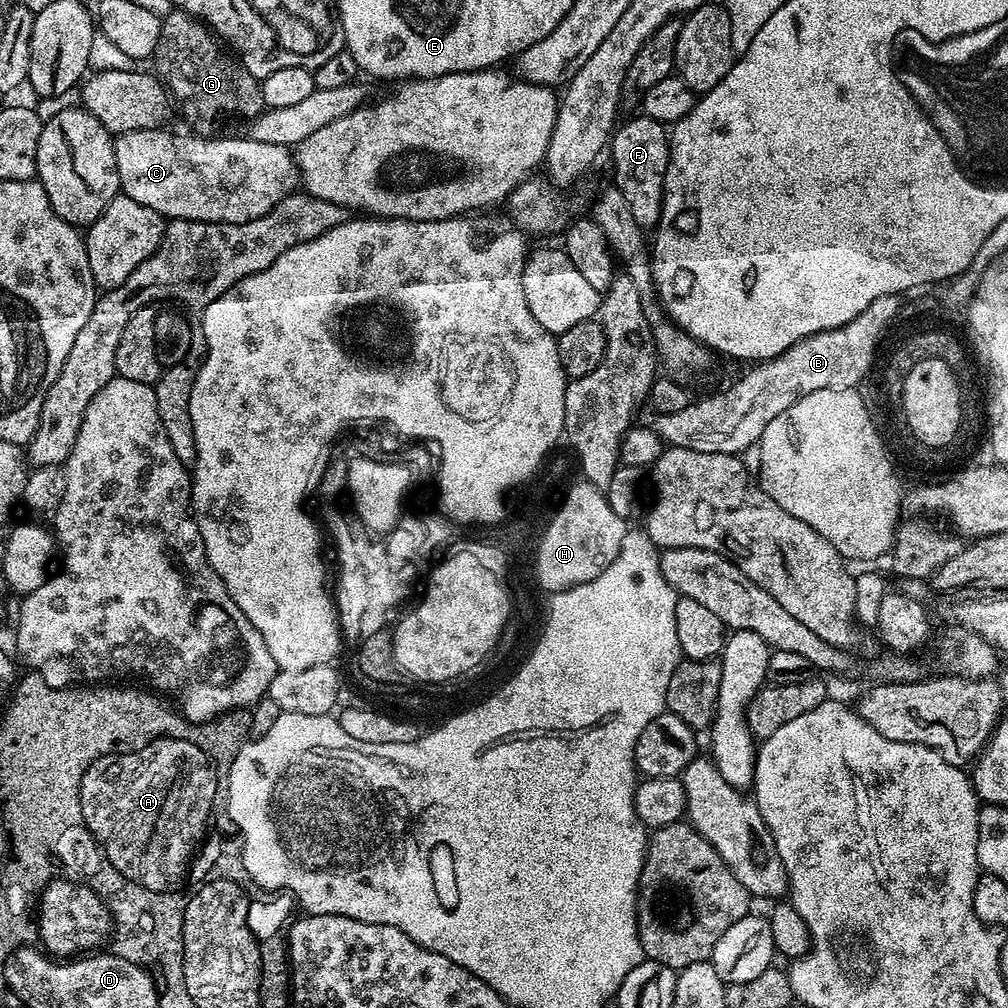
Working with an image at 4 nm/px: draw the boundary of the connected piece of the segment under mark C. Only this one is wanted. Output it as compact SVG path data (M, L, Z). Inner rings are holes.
M161 126L121 132L115 137L112 150L116 159L114 171L120 179L120 192L134 198L134 202L142 202L142 206L150 206L150 210L168 220L240 224L261 216L269 202L281 200L293 191L294 156L283 144L262 142L243 135L203 140L200 136L183 136L180 132L167 132L166 129Z

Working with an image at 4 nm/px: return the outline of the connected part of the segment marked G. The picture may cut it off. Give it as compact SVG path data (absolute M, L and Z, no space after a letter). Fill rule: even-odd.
M173 10L162 17L160 33L155 46L152 47L150 60L151 63L156 63L155 75L167 89L169 97L175 103L177 100L188 116L254 118L265 107L257 77L252 76L243 64L233 59L217 43L213 33L205 25L186 12Z

